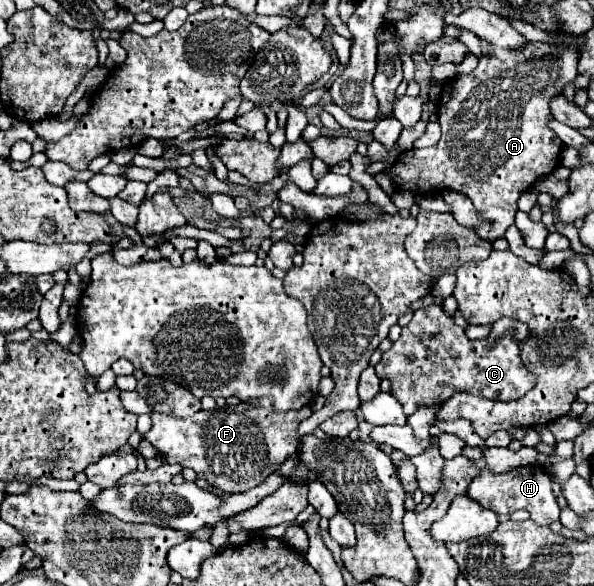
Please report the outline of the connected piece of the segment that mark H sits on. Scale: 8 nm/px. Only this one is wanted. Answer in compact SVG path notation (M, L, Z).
M526 465L514 471L506 471L506 473L494 473L490 469L480 469L480 475L476 475L474 481L468 485L466 495L478 501L482 507L492 509L498 515L510 515L516 509L526 509L532 521L538 525L550 525L558 521L558 515L560 515L560 507L552 491L552 477L542 465L534 465L534 467Z

